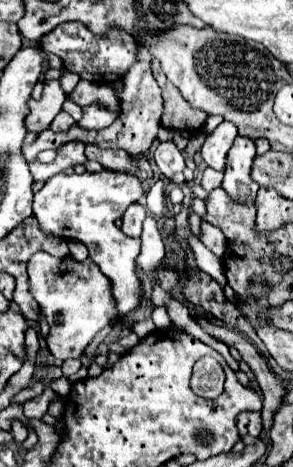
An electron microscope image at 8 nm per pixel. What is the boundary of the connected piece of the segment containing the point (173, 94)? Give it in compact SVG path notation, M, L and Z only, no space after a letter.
M153 59L153 77L157 79L161 91L163 91L163 121L161 125L167 129L175 129L175 131L199 131L207 119L207 115L203 111L193 109L183 97L181 93L167 81L165 73L159 67L159 61Z

